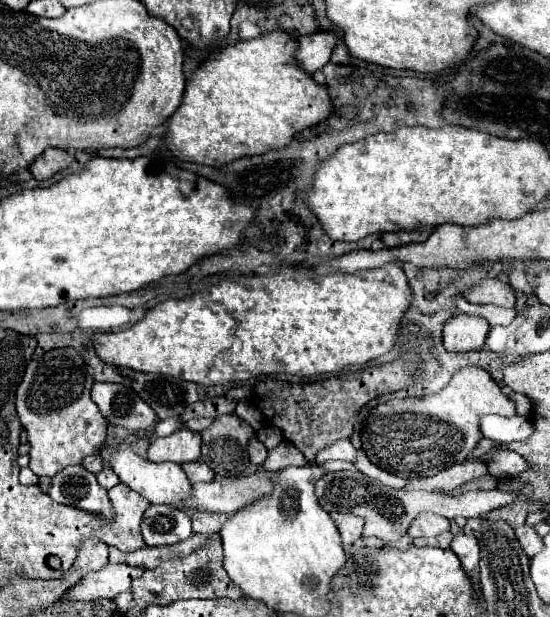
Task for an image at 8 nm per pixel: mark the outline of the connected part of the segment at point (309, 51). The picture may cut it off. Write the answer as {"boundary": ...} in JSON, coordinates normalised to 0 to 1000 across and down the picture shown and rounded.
{"boundary":[[[575,50],[542,63],[545,79],[538,86],[538,96],[556,112],[556,118],[571,118],[600,99],[611,63],[615,57],[607,50]]]}

